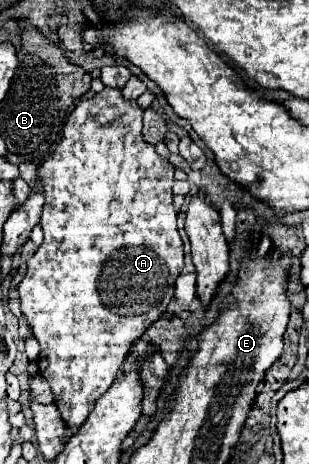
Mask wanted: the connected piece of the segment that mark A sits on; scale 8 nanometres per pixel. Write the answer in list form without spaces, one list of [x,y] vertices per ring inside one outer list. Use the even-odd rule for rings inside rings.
[[[104,86],[102,92],[96,92],[90,100],[80,100],[76,104],[76,108],[72,110],[72,114],[68,116],[68,122],[62,130],[62,140],[58,142],[54,156],[50,156],[42,168],[38,170],[42,184],[44,184],[44,194],[46,194],[46,204],[42,210],[42,218],[40,218],[40,226],[44,230],[44,242],[42,246],[34,252],[34,256],[28,260],[28,270],[24,280],[18,284],[18,294],[20,294],[20,310],[24,314],[24,318],[28,320],[30,330],[34,332],[38,344],[40,344],[40,356],[38,356],[38,368],[40,368],[40,376],[44,380],[48,380],[48,384],[52,386],[52,394],[54,394],[54,404],[60,410],[60,416],[64,418],[66,426],[70,426],[72,430],[80,428],[88,414],[94,408],[94,402],[112,386],[116,372],[120,370],[120,364],[124,360],[124,356],[130,350],[130,344],[136,342],[138,338],[142,338],[142,334],[146,332],[146,328],[160,318],[160,314],[168,308],[168,302],[174,296],[174,282],[178,278],[178,274],[184,268],[184,244],[182,238],[178,234],[176,228],[176,210],[172,204],[172,184],[174,184],[174,168],[170,166],[168,160],[160,158],[154,150],[152,144],[146,144],[146,140],[142,140],[142,114],[144,110],[138,106],[136,100],[126,100],[122,96],[120,88],[110,88]],[[102,290],[122,290],[130,294],[130,298],[134,300],[134,290],[136,290],[136,314],[118,314],[114,312],[114,308],[106,306],[102,300]]]

